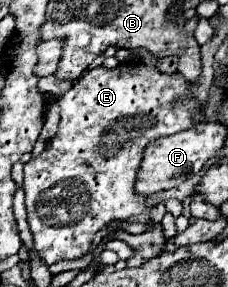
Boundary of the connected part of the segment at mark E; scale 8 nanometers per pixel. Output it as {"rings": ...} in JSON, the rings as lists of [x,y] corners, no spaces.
{"rings":[[[125,62],[113,70],[99,66],[85,72],[83,78],[77,80],[63,98],[59,98],[59,106],[61,122],[57,134],[47,142],[49,148],[25,164],[25,204],[29,228],[35,238],[35,250],[47,266],[59,260],[83,258],[101,226],[111,220],[135,218],[145,210],[145,196],[137,196],[133,190],[143,148],[161,136],[177,134],[193,126],[193,110],[199,110],[199,104],[191,96],[181,74],[163,74],[141,62]]]}

